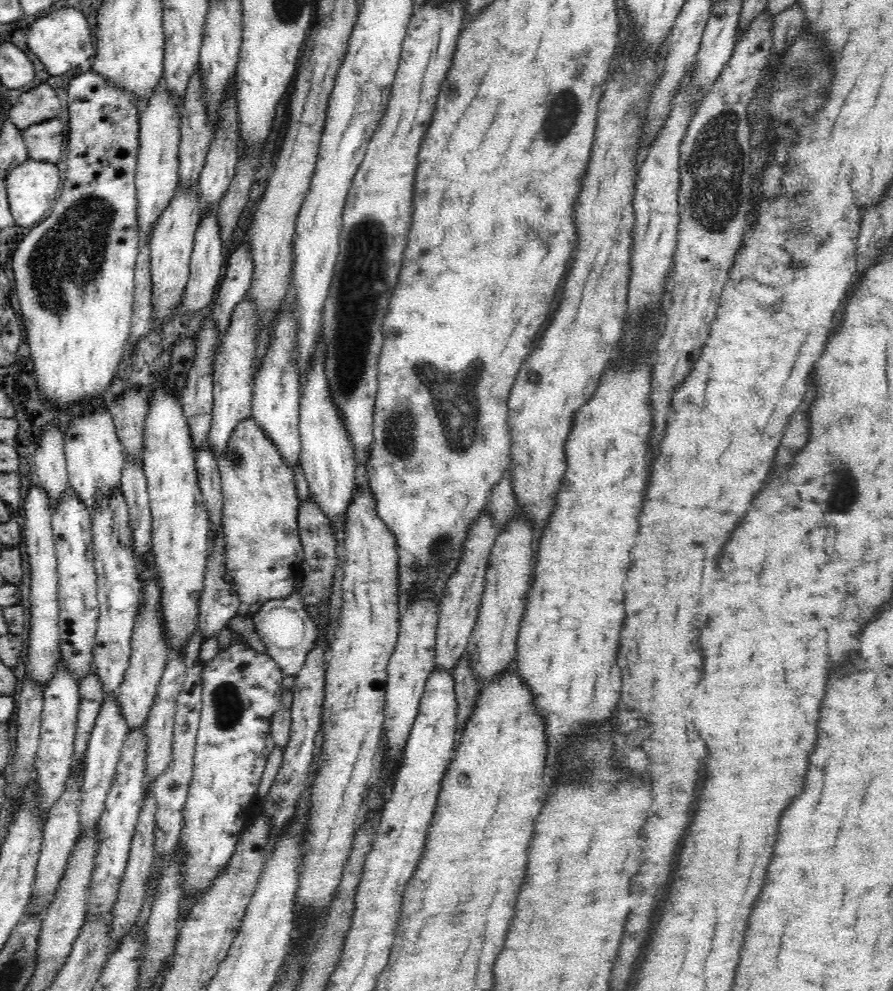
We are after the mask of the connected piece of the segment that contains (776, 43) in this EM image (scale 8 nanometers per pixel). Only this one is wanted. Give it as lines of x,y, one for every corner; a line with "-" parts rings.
796,2
781,13
771,25
772,46
771,54
784,54
796,34
802,32
804,12

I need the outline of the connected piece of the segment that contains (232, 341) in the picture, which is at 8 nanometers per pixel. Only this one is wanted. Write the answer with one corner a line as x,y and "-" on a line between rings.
244,296
236,304
236,308
232,312
232,320
230,320
230,326
228,326
228,330
224,334
222,346
217,346
220,347
220,354
216,356
212,370
214,412
207,440
209,440
211,452
215,454
216,461
221,460
222,454
225,453
225,449
229,446
234,430
237,430
238,424
251,417
251,402
253,399
252,378
254,378
252,360
255,358
253,352
255,336
255,306

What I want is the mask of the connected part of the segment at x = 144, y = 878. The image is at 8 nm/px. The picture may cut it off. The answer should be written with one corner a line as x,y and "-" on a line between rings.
154,782
148,786
145,790
145,797
143,798
143,806
138,814
136,820
136,830
134,830
134,836
132,838
132,844
130,844
130,852
128,852
128,864
126,864
126,870
124,870
124,876
122,882
120,882
120,891
116,904
111,912
111,921
109,926
110,948
107,951
109,954
114,954
118,950
118,946
122,944
124,936
128,936
128,932
134,928
134,922
140,914
140,908
142,908
142,902
144,902
145,891
147,890
147,882
151,874
152,863
154,860
154,829
155,812
156,812
156,799
154,796

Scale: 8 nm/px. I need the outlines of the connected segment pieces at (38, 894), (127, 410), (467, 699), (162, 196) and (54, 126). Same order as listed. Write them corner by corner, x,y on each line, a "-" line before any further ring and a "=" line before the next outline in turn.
70,766
70,774
68,774
68,778
66,778
65,792
62,793
61,800
54,805
52,812
49,814
48,824
44,826
31,897
29,904
25,908
26,915
38,915
39,918
43,919
48,913
48,906
50,906
52,900
56,898
58,882
60,882
62,876
64,876
66,862
68,862
68,858
70,858
70,854
72,854
72,846
74,846
74,842
76,842
76,836
79,836
79,820
76,814
81,798
83,770
84,768
78,770
78,772
73,772
=
128,386
112,401
110,408
123,455
127,460
143,460
148,403
142,397
140,389
=
468,648
465,654
460,656
458,664
453,671
454,685
456,685
455,693
457,696
457,711
456,711
456,730
455,740
460,740
464,728
466,728
466,722
470,718
470,714
474,712
474,704
478,700
478,694
480,693
480,686
476,684
476,679
472,677
471,668
468,661
=
161,83
153,94
152,100
141,109
139,118
140,142
135,185
138,191
136,213
140,244
148,244
154,226
175,198
175,189
179,182
180,125
179,109
172,104
171,97
168,96
163,83
=
59,117
46,122
32,124
22,131
28,157
38,162
52,162
61,165
66,152
64,148
64,124

